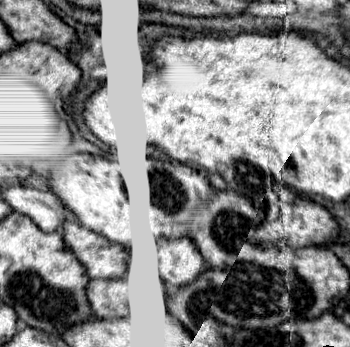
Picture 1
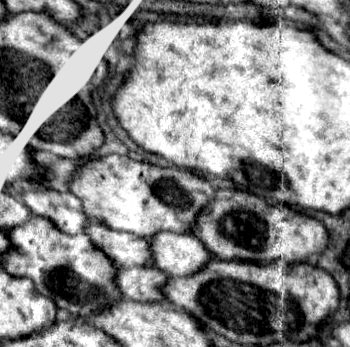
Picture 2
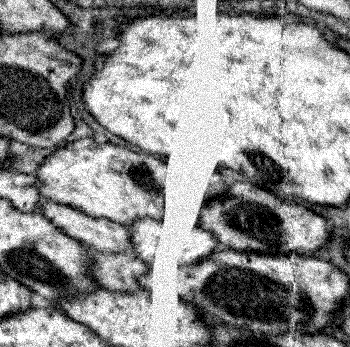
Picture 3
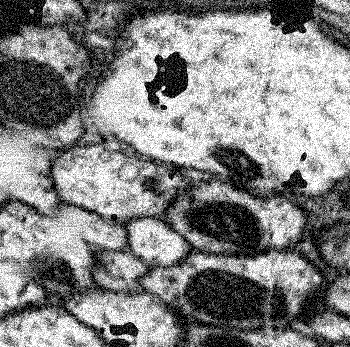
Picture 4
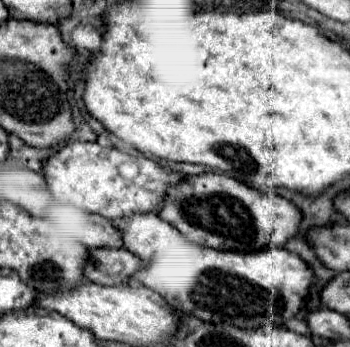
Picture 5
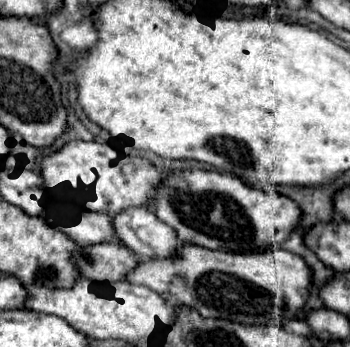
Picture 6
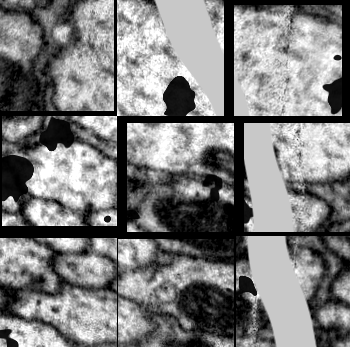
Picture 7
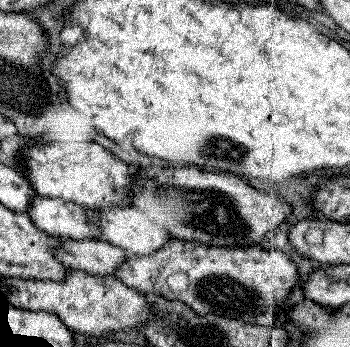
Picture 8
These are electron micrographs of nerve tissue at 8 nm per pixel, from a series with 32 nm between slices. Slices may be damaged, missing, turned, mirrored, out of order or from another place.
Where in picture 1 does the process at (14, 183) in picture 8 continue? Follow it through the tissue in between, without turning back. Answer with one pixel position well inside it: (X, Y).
(44, 207)

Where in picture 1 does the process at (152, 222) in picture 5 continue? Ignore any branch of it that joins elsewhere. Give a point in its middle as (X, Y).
(176, 265)

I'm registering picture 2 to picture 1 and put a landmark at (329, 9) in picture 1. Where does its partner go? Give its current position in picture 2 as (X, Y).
(323, 4)

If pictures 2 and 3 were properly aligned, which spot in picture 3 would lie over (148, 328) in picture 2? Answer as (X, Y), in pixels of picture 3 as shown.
(134, 323)

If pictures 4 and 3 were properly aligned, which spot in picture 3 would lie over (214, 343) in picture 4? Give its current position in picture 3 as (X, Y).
(234, 340)

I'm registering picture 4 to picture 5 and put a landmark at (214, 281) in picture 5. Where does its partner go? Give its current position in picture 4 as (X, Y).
(213, 282)

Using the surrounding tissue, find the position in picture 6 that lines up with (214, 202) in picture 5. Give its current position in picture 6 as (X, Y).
(211, 204)

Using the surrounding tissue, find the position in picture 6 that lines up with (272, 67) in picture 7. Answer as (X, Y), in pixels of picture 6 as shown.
(258, 73)

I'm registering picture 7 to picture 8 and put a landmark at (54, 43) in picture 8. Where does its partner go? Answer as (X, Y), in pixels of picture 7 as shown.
(43, 40)

